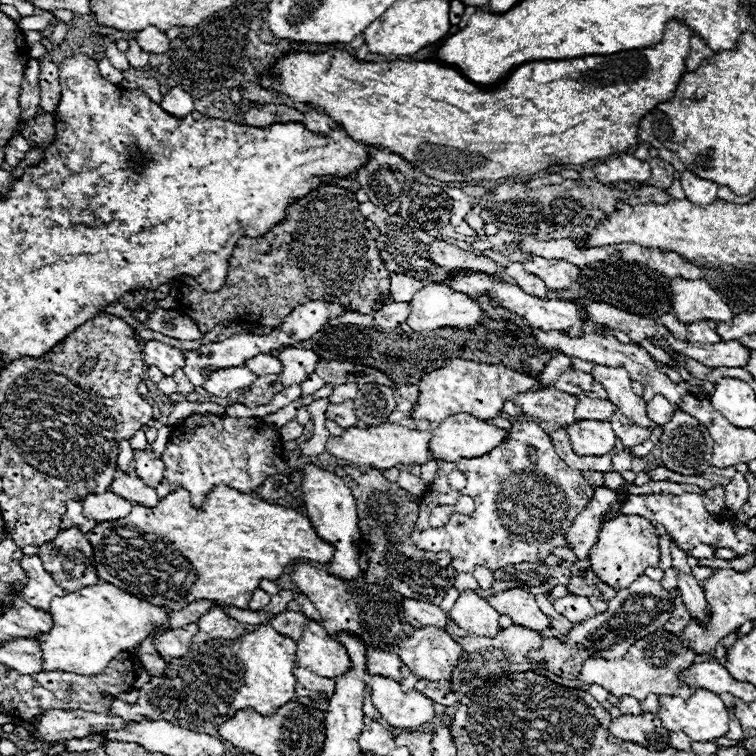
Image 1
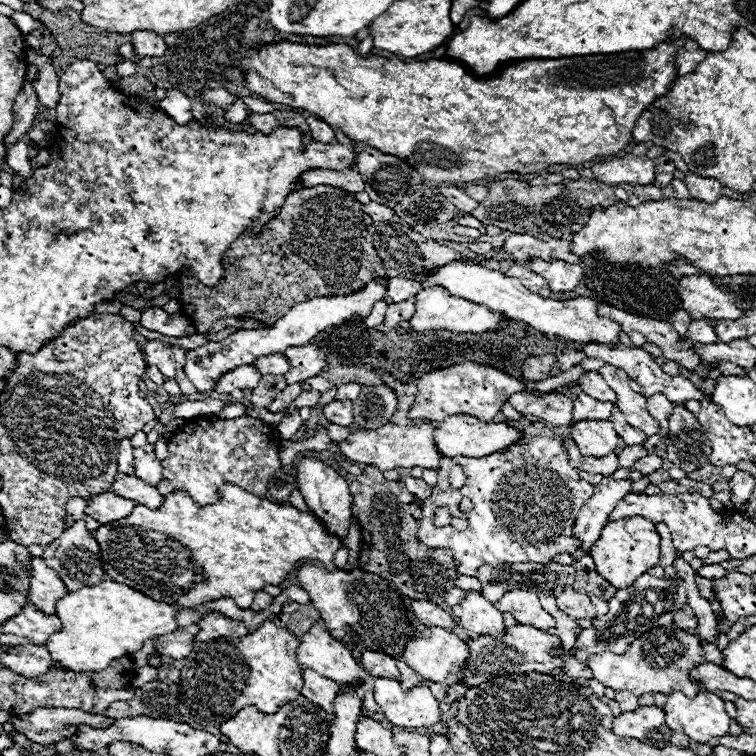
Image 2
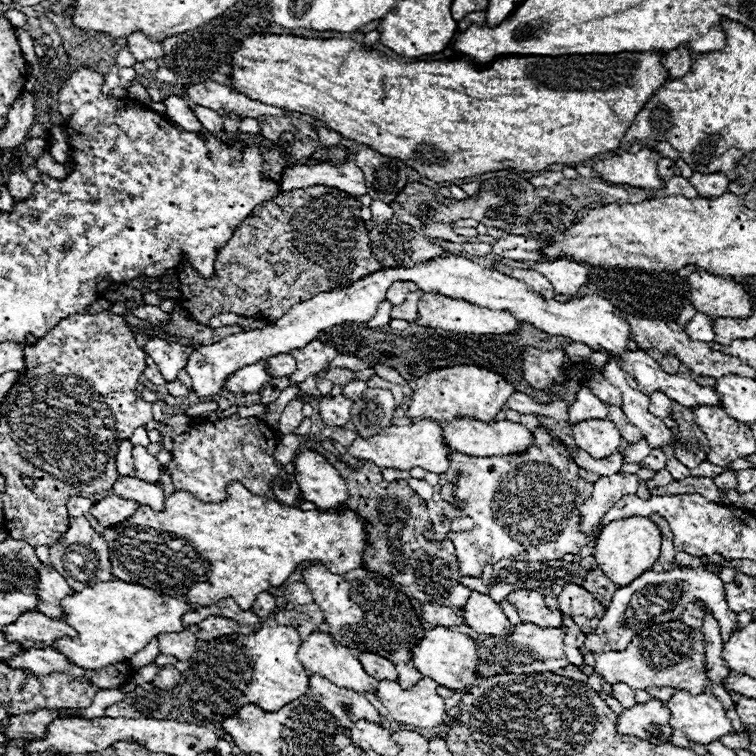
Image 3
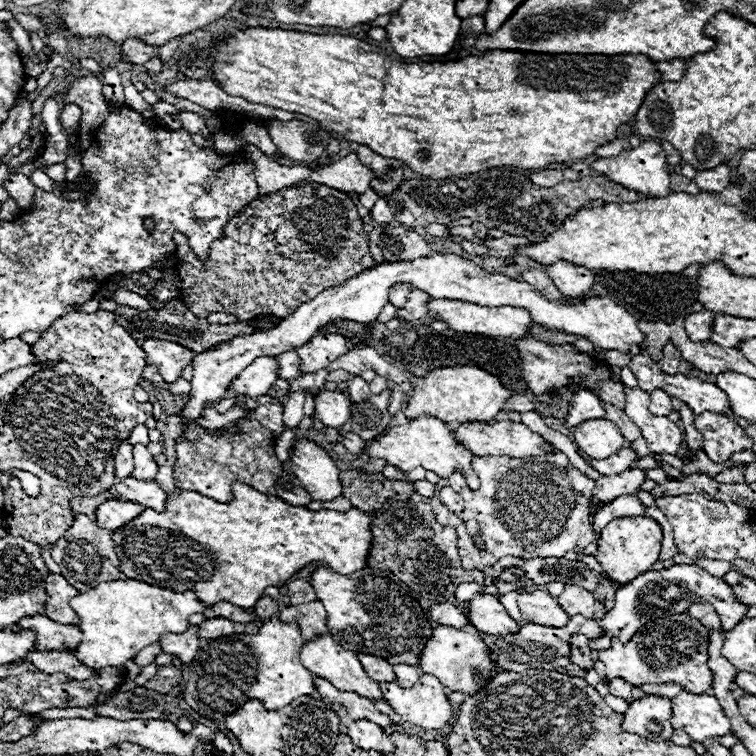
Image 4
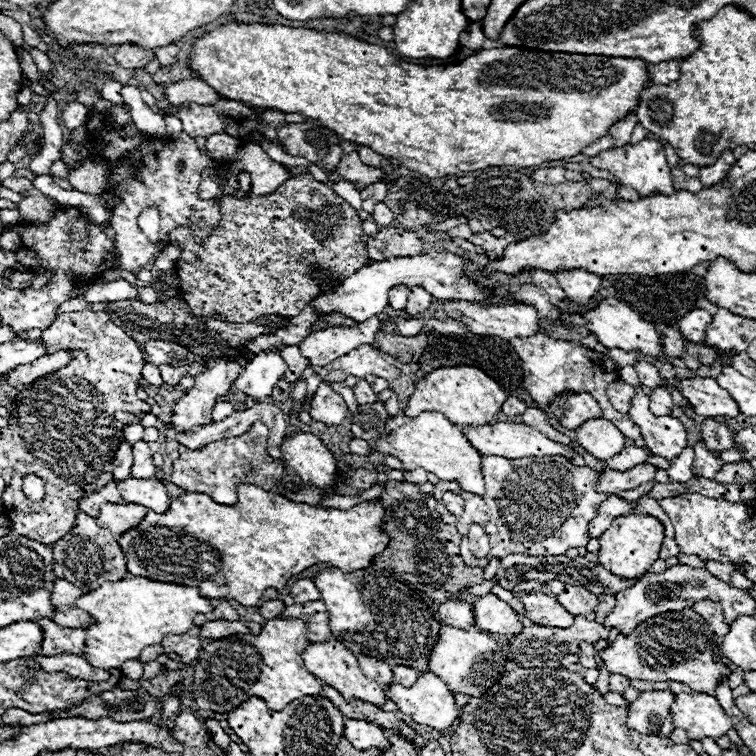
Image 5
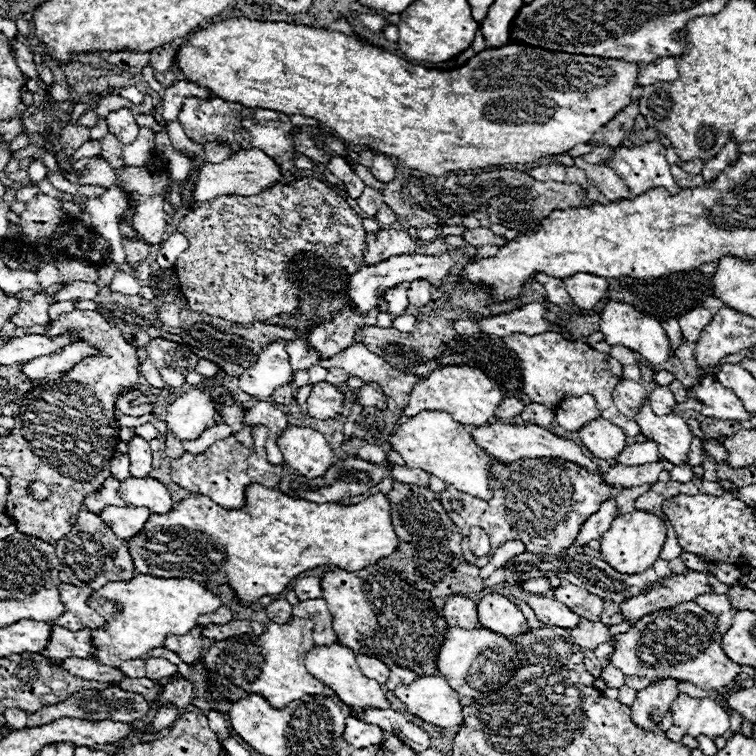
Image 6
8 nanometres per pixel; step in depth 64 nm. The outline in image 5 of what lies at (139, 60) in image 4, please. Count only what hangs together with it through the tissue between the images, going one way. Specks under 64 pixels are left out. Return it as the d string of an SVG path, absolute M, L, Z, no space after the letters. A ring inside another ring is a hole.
M124 44L116 50L114 60L118 62L118 66L122 68L130 68L130 70L138 70L144 68L150 60L154 60L154 52L152 50L142 50L138 46L132 44Z

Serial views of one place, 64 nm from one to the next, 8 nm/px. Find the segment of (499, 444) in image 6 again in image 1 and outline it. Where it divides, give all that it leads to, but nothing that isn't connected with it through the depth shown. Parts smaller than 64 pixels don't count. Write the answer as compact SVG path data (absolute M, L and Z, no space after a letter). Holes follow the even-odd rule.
M470 414L448 416L432 432L430 452L436 460L456 462L458 458L476 458L494 450L510 436L508 430L496 428Z

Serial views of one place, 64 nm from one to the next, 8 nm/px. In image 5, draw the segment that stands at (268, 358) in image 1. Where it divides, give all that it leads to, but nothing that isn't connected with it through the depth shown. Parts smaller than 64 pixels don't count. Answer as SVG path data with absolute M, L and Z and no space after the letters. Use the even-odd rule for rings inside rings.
M286 346L286 348L282 350L282 358L284 358L284 362L288 364L288 370L286 370L286 374L284 374L284 380L286 380L286 382L296 380L296 378L310 366L308 358L302 356L300 346Z

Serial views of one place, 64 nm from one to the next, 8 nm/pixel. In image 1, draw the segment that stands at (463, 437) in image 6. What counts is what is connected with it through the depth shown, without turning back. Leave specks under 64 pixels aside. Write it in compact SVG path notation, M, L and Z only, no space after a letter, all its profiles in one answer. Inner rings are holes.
M380 424L380 426L372 426L372 428L348 428L340 438L330 436L326 450L330 454L334 454L336 458L348 460L354 466L360 468L376 468L376 470L388 470L394 468L398 464L406 464L406 466L414 466L414 464L428 464L432 458L432 452L428 448L432 438L432 430L408 430L404 426L396 426L396 424Z

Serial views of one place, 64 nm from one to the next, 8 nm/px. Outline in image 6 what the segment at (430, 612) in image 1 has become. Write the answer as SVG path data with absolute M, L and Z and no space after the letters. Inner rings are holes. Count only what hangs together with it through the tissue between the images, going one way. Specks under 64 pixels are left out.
M450 596L444 604L442 616L446 618L448 626L460 628L482 628L478 620L478 604L466 596Z

